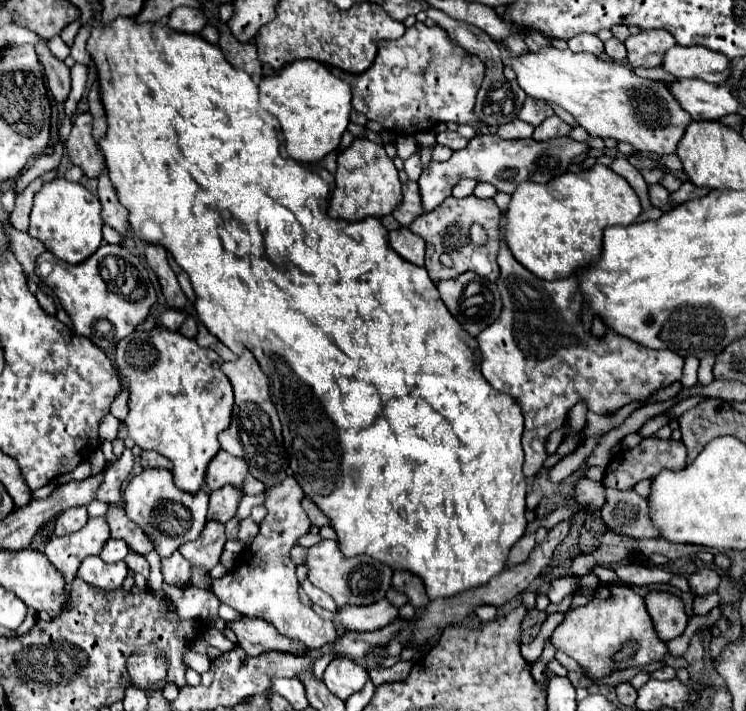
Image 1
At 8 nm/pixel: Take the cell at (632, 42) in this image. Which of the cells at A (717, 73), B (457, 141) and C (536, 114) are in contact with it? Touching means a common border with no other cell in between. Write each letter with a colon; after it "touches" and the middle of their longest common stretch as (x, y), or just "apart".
A: touches (666, 52)
B: apart
C: apart

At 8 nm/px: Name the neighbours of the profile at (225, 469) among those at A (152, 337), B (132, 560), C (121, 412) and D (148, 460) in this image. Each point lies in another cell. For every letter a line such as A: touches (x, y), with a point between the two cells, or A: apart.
A: touches (207, 466)
B: apart
C: apart
D: apart

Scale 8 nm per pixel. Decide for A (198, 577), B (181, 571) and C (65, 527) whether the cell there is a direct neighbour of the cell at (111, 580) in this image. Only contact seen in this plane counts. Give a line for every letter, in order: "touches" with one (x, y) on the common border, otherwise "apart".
A: apart
B: apart
C: apart

